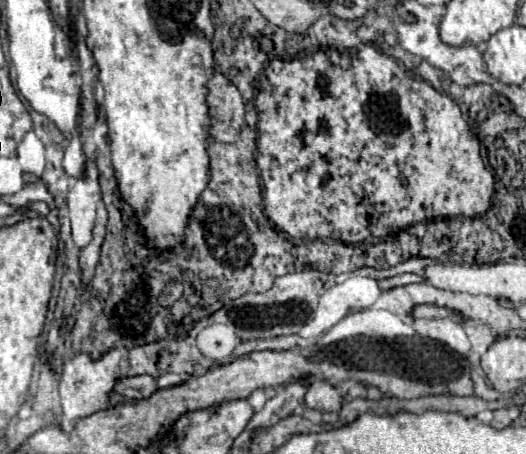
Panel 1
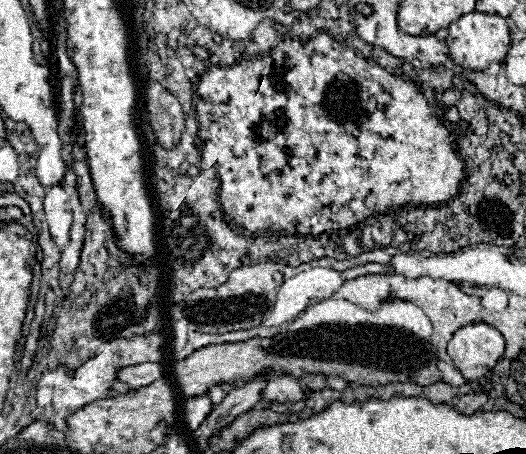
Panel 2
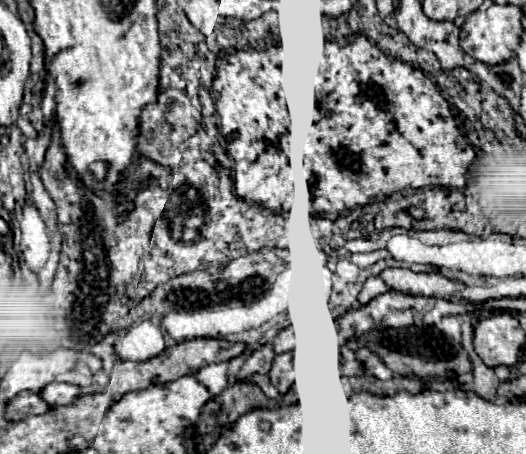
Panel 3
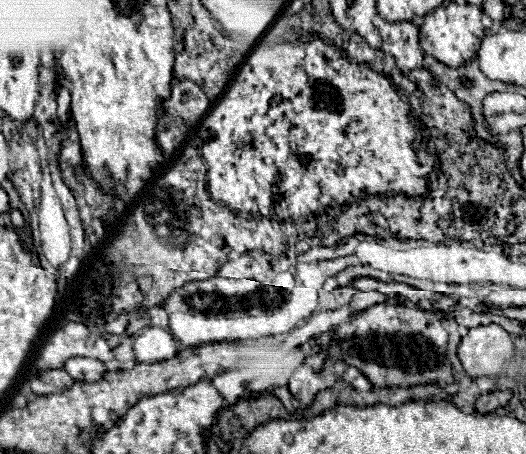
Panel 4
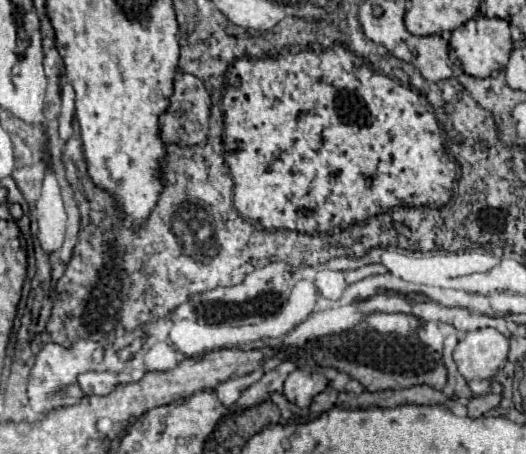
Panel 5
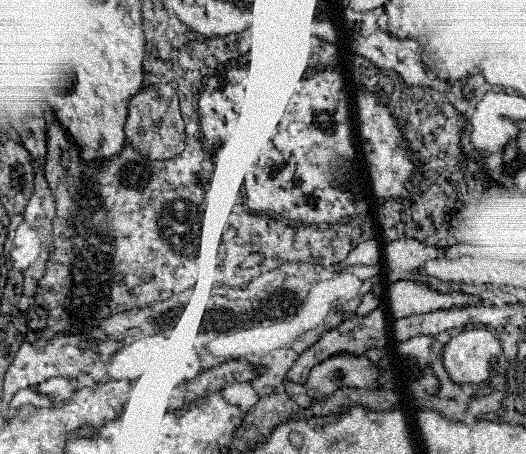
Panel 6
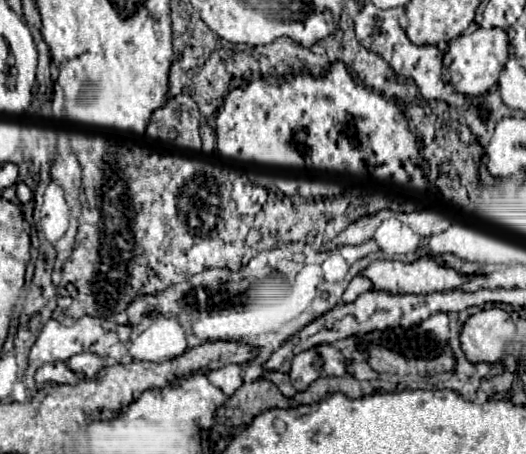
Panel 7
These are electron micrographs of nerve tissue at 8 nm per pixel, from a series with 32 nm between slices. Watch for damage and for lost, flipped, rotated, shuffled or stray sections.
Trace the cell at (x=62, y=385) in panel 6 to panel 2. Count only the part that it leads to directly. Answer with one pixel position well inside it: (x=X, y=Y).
(x=138, y=376)

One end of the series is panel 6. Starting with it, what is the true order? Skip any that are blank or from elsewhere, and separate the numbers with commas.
6, 7, 3, 4, 5, 1, 2

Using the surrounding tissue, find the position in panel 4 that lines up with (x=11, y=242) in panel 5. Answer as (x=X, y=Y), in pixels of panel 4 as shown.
(x=14, y=251)

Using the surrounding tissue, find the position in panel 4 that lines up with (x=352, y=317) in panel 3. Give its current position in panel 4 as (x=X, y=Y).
(x=337, y=328)

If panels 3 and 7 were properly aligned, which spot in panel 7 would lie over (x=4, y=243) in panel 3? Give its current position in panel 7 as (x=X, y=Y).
(x=25, y=211)

